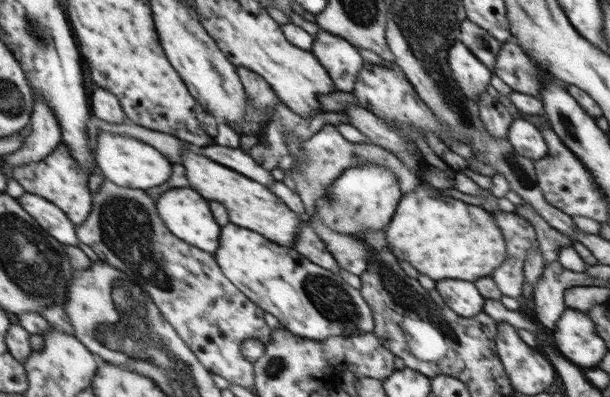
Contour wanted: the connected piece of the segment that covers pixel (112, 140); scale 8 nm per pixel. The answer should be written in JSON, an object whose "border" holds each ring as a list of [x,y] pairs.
{"border":[[[100,130],[95,156],[105,179],[122,187],[130,187],[130,189],[146,190],[158,187],[166,183],[172,175],[172,167],[164,155],[160,155],[154,147],[128,135],[116,135],[116,133],[106,133]]]}

